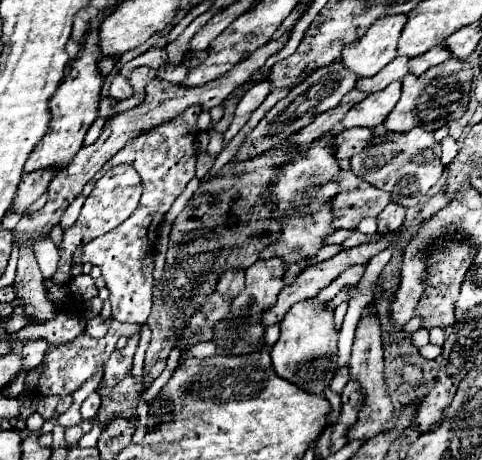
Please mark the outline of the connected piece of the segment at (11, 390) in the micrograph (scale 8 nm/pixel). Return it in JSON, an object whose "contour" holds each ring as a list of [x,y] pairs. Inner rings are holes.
{"contour":[[[22,372],[22,374],[6,388],[6,396],[8,396],[8,398],[18,398],[18,396],[24,392],[24,388],[26,388],[24,380],[26,380],[26,372]]]}

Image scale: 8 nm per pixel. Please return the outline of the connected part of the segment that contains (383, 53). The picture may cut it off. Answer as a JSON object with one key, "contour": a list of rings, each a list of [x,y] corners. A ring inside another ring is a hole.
{"contour":[[[404,14],[380,18],[368,28],[360,42],[344,50],[344,66],[350,68],[358,78],[378,74],[386,64],[390,64],[396,58],[396,44],[404,24]]]}

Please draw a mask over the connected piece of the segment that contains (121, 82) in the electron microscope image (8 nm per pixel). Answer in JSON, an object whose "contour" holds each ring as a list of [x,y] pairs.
{"contour":[[[116,76],[114,82],[112,82],[112,86],[110,86],[110,96],[118,98],[118,100],[124,100],[124,98],[134,96],[134,90],[132,90],[132,86],[130,86],[130,82],[126,78]]]}

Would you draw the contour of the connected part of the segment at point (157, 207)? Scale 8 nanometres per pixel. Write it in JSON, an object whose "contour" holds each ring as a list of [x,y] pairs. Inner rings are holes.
{"contour":[[[198,106],[184,110],[172,122],[158,126],[156,130],[140,134],[128,146],[124,146],[112,160],[104,164],[104,168],[112,168],[118,164],[130,164],[138,170],[142,178],[142,198],[138,208],[132,212],[124,224],[116,230],[110,230],[102,238],[88,242],[82,250],[76,252],[74,262],[92,262],[102,268],[102,276],[106,278],[112,302],[112,318],[118,322],[134,322],[144,324],[150,316],[152,308],[152,272],[154,272],[154,244],[158,238],[158,226],[162,224],[166,212],[172,202],[182,194],[186,184],[194,178],[196,150],[194,140],[198,134],[196,118],[200,114]]]}

